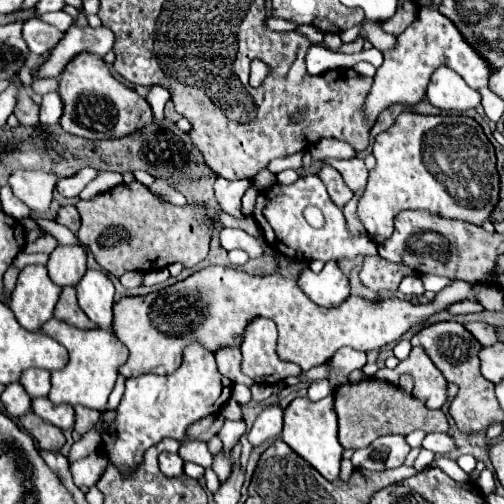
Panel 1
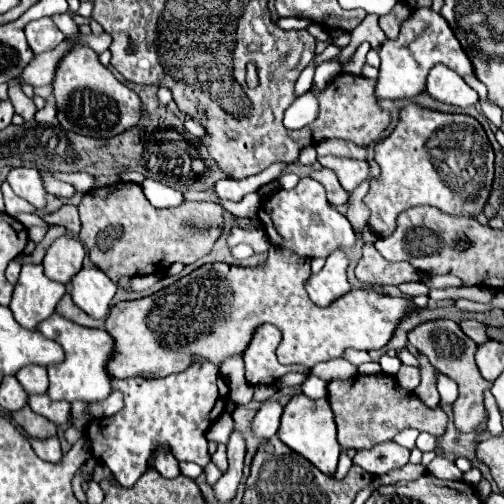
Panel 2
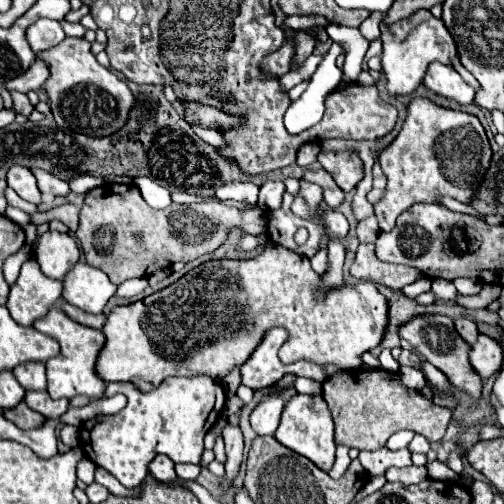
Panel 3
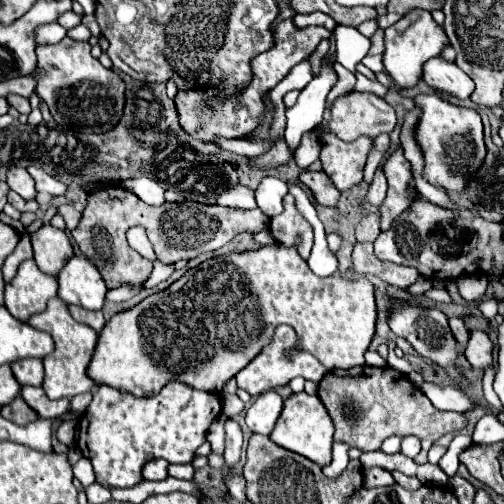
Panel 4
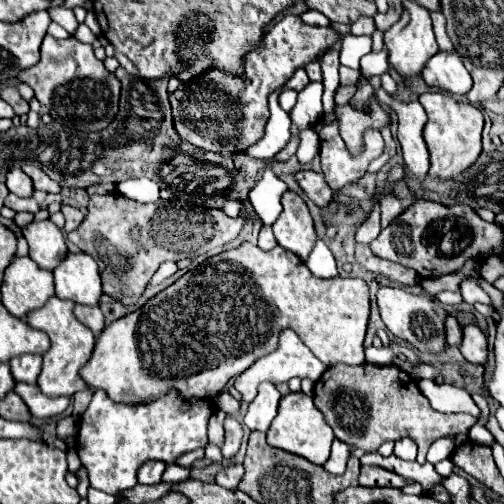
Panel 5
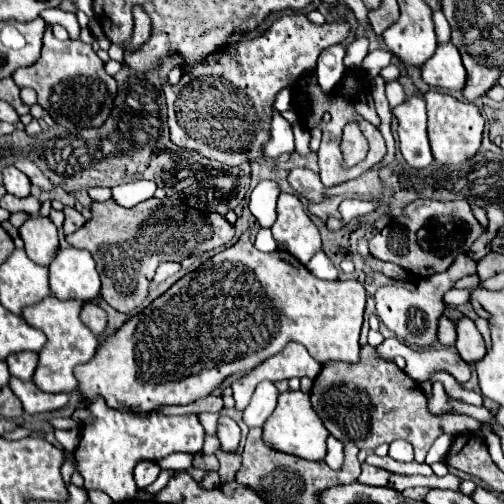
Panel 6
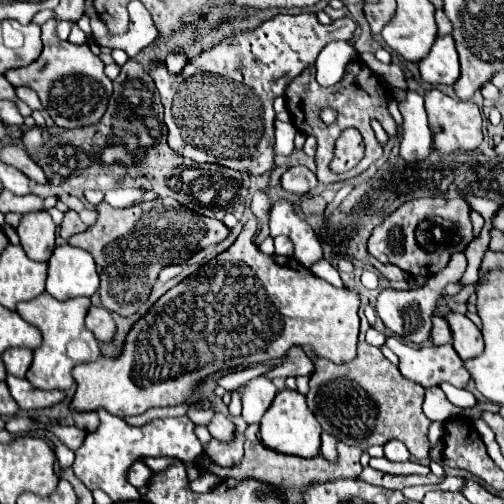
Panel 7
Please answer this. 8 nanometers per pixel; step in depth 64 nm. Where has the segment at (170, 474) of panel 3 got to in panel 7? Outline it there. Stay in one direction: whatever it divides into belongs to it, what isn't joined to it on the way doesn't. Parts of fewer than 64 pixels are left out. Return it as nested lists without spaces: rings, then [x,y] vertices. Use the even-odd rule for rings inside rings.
[[[134,462],[132,468],[128,468],[128,472],[126,472],[126,480],[128,480],[134,488],[144,486],[144,484],[148,482],[148,476],[152,476],[152,470],[150,470],[146,464],[142,464],[142,462]]]

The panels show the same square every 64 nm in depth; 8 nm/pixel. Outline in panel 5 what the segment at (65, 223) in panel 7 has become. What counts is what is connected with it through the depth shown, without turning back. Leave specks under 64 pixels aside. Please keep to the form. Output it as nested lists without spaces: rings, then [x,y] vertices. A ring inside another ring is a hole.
[[[62,206],[62,214],[66,218],[66,226],[64,226],[66,232],[76,230],[82,224],[82,220],[84,220],[84,214],[78,208],[72,208],[72,206]]]

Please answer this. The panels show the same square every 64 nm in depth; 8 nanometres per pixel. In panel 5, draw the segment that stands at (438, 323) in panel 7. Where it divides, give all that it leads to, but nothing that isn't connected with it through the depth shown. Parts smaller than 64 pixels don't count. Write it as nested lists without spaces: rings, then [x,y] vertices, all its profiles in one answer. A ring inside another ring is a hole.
[[[446,316],[444,326],[446,326],[446,344],[448,346],[458,346],[460,344],[460,324],[456,322],[456,318]]]

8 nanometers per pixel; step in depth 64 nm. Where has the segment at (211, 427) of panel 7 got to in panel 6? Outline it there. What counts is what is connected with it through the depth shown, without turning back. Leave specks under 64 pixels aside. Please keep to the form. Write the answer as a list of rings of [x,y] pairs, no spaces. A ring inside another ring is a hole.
[[[220,414],[216,436],[218,436],[218,440],[220,440],[222,450],[232,452],[232,450],[238,448],[238,442],[240,442],[240,428],[238,428],[238,424],[236,424],[230,416]]]

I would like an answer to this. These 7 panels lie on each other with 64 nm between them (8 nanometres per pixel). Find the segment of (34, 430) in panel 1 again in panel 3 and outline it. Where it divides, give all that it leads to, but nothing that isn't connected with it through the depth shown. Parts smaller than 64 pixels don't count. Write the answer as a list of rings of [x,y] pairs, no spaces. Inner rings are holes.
[[[24,402],[16,404],[16,408],[4,410],[4,418],[8,418],[10,422],[14,422],[18,428],[24,428],[24,430],[36,428],[36,426],[40,426],[44,422],[44,416],[40,416],[38,412],[28,408]]]

